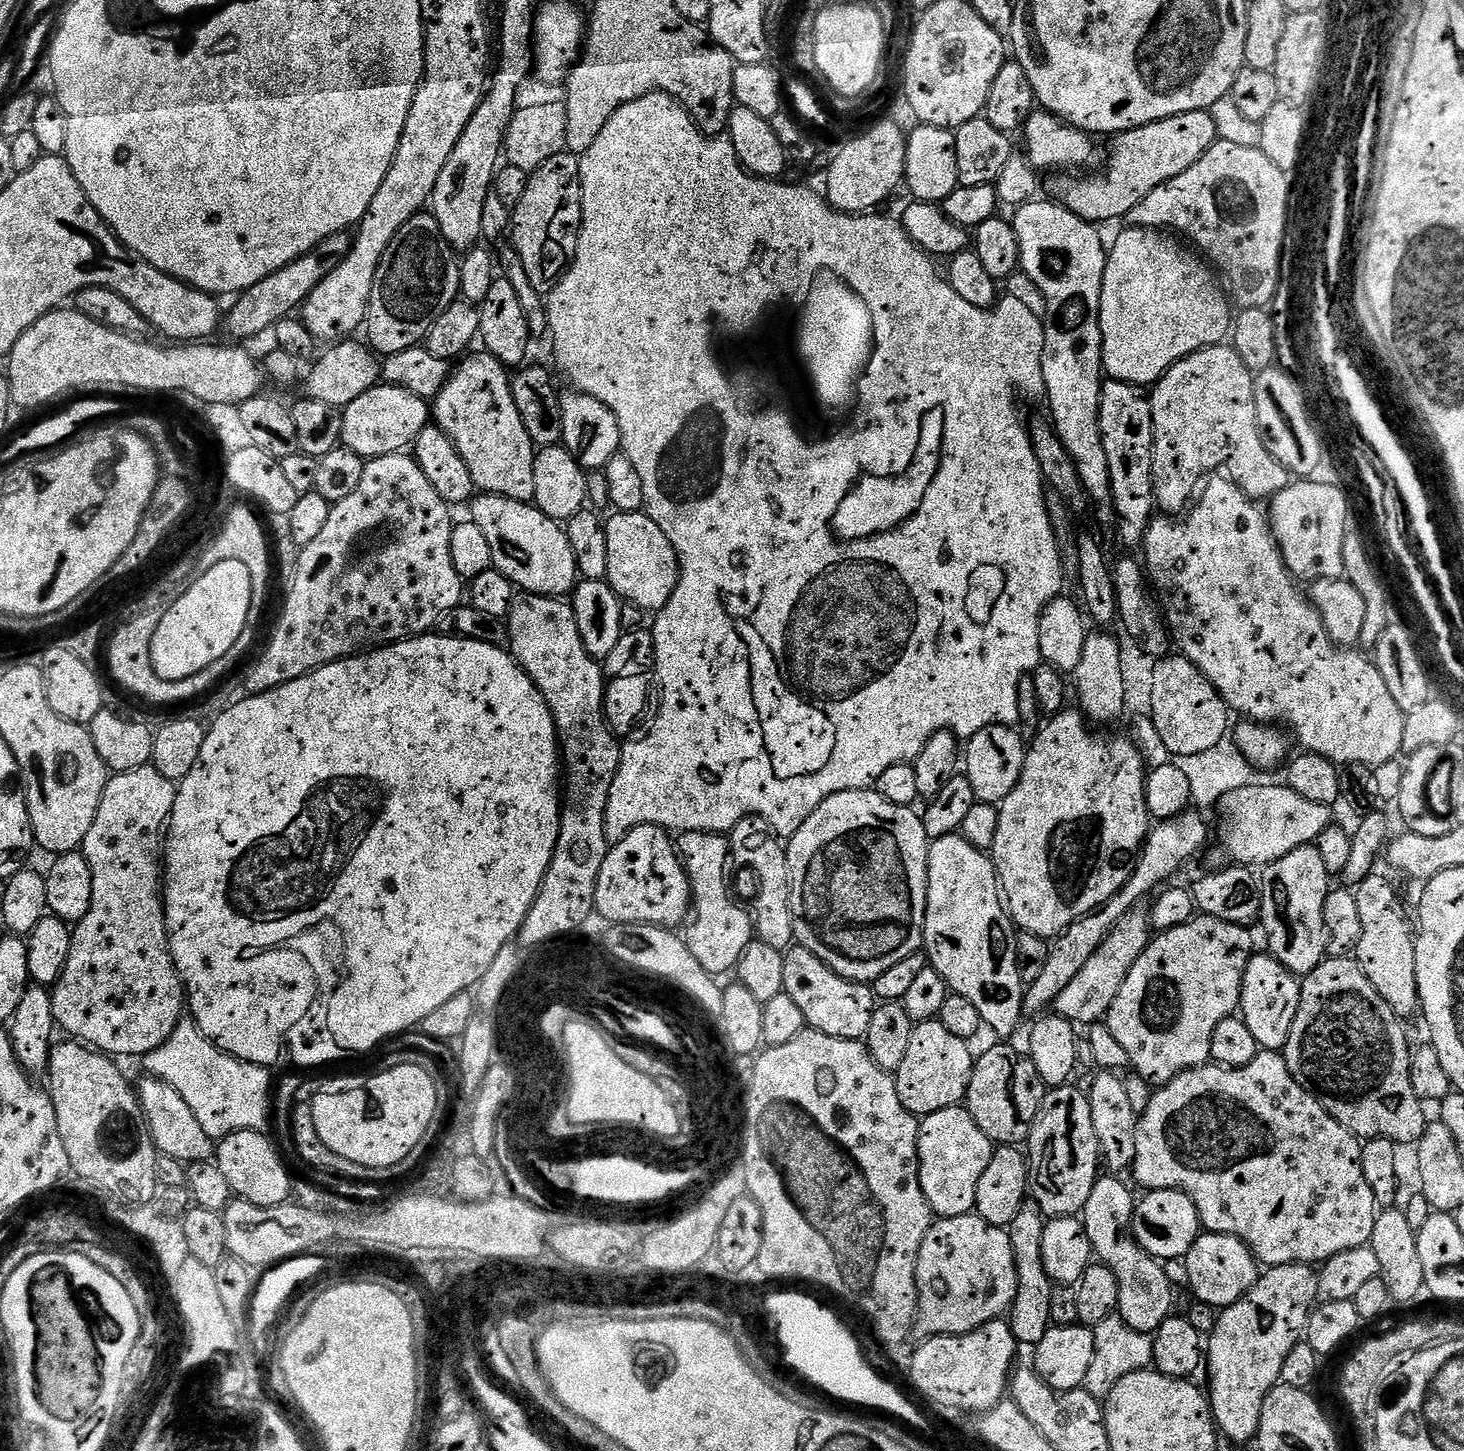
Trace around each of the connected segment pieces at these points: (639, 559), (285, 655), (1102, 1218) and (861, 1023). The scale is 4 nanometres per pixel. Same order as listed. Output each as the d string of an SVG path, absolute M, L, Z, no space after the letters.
M641 510L638 512L616 512L604 524L606 536L606 551L608 573L607 581L610 587L616 591L621 601L633 604L643 609L645 613L655 614L670 602L670 594L674 594L676 583L680 577L680 563L674 554L674 546L670 546L670 538L662 534L658 522L650 518L648 513Z
M395 452L389 456L373 456L365 463L362 470L362 482L354 489L350 498L342 498L342 502L332 505L330 518L326 518L325 528L318 533L314 542L303 545L299 549L300 557L296 560L296 573L292 576L292 585L288 588L288 601L280 612L280 621L272 632L272 641L268 649L256 660L256 665L248 672L249 693L269 692L286 682L294 682L302 678L315 668L333 664L339 660L348 660L351 656L372 651L373 648L382 648L389 644L396 644L400 640L410 640L414 636L431 633L436 627L438 618L446 614L446 610L458 607L465 599L466 584L460 579L458 570L454 570L454 558L450 558L450 534L454 527L454 519L450 513L450 506L442 498L438 498L438 490L430 486L426 474L418 466L418 462L411 455L404 452Z
M1116 1176L1099 1177L1091 1190L1080 1219L1090 1238L1093 1253L1101 1263L1107 1265L1118 1278L1119 1306L1117 1315L1123 1318L1131 1329L1155 1333L1173 1311L1172 1284L1165 1268L1153 1259L1132 1237L1132 1218L1135 1197L1127 1186Z
M793 946L784 952L786 978L784 993L802 1009L807 1027L834 1038L863 1040L870 1030L870 1018L877 1006L875 992L867 983L842 978L822 958L810 954L810 950Z

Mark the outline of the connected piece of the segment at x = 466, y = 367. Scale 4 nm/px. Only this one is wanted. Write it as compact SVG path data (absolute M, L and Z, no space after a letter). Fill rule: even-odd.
M479 355L461 359L448 377L448 385L436 395L430 408L435 427L452 439L481 493L535 501L534 458L538 449L522 426L518 406L514 406L509 369L498 358Z

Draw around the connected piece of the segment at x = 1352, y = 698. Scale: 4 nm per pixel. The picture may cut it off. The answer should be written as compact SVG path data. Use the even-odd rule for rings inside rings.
M1227 478L1211 480L1209 479L1203 485L1202 491L1195 497L1194 503L1179 518L1169 518L1164 514L1157 515L1148 525L1148 532L1142 541L1142 549L1144 548L1142 564L1146 569L1147 579L1154 589L1160 611L1163 613L1171 643L1178 649L1179 655L1194 662L1194 666L1198 666L1198 670L1202 670L1202 674L1206 674L1206 678L1218 690L1218 694L1226 701L1233 713L1241 712L1244 715L1241 717L1265 726L1288 724L1287 731L1291 733L1294 740L1294 735L1296 735L1297 742L1302 746L1301 749L1318 754L1327 760L1333 760L1338 766L1362 764L1366 768L1373 768L1384 762L1397 759L1404 752L1402 730L1406 713L1398 706L1398 702L1394 702L1394 694L1390 694L1390 690L1386 687L1386 678L1382 678L1375 663L1363 651L1357 650L1355 647L1341 648L1330 638L1320 611L1305 593L1303 596L1296 589L1297 581L1284 564L1284 556L1280 553L1280 546L1272 536L1272 525L1265 509L1263 512L1260 509L1263 507L1251 496L1246 495L1232 480Z

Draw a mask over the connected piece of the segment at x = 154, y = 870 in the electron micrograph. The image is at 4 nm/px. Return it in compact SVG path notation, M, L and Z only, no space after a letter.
M151 764L109 775L94 826L82 845L94 878L94 898L90 898L86 918L72 928L70 958L66 958L66 966L50 992L51 1019L60 1023L69 1037L113 1058L143 1058L158 1050L186 1012L184 981L172 961L162 895L162 841L174 810L176 789L173 780L162 778Z

